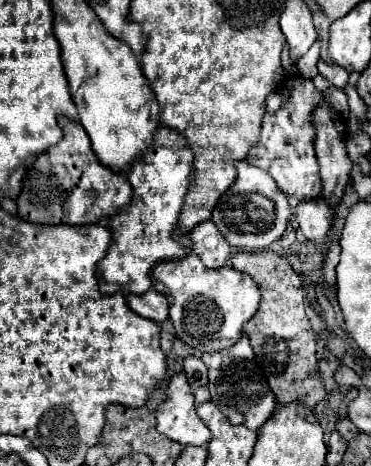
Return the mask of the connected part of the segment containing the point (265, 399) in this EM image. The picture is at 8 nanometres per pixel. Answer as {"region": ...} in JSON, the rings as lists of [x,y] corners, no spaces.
{"region":[[[243,333],[241,339],[229,349],[203,353],[203,363],[209,369],[209,391],[211,401],[219,407],[219,411],[235,425],[245,425],[251,431],[257,431],[275,409],[275,395],[267,383],[267,377],[255,363],[255,353],[249,337]]]}

